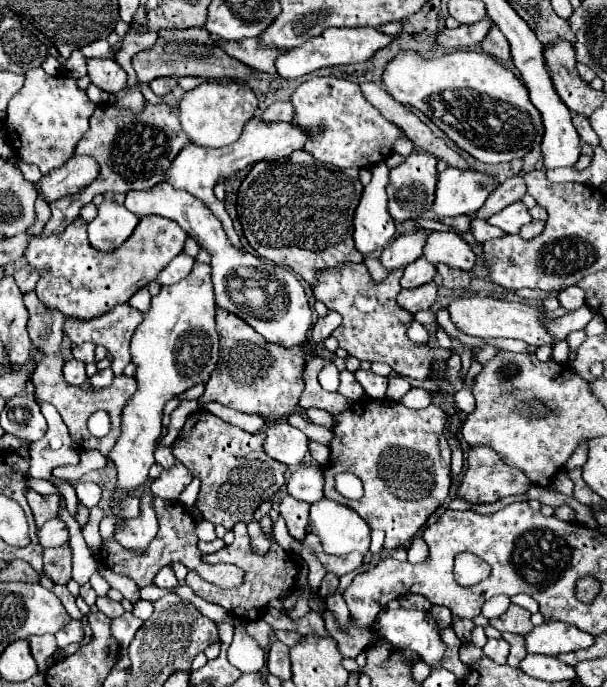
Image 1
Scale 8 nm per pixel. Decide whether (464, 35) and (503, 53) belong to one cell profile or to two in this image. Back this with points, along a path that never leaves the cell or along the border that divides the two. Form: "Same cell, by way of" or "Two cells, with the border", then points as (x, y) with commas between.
Two cells, with the border (480, 45), (480, 43), (482, 43), (482, 41), (484, 40), (484, 37), (487, 37), (488, 31), (491, 29), (491, 26), (493, 24)

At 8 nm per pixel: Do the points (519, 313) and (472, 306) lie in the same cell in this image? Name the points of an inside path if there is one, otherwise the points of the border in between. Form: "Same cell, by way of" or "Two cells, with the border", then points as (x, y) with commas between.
Same cell, by way of (494, 322)

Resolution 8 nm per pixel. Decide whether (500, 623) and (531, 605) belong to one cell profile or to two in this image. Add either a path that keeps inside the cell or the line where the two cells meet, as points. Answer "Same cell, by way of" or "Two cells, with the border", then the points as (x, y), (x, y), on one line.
Two cells, with the border (512, 604), (519, 605), (520, 607), (527, 609), (528, 611), (530, 611), (531, 615)

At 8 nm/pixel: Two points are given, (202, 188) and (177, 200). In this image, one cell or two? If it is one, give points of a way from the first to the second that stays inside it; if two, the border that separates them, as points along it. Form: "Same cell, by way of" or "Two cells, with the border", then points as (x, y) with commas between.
Two cells, with the border (166, 181), (172, 184), (173, 188), (191, 193), (194, 197), (197, 197), (197, 200), (205, 203), (206, 207), (222, 222), (228, 237)

